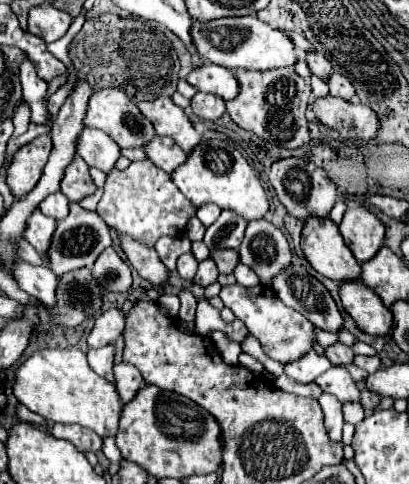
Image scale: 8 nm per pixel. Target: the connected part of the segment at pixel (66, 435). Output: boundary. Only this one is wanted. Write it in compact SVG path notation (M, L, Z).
M53 425L51 435L57 439L67 439L71 441L79 451L99 451L101 449L101 437L95 435L95 431L87 431L85 427L79 425Z

